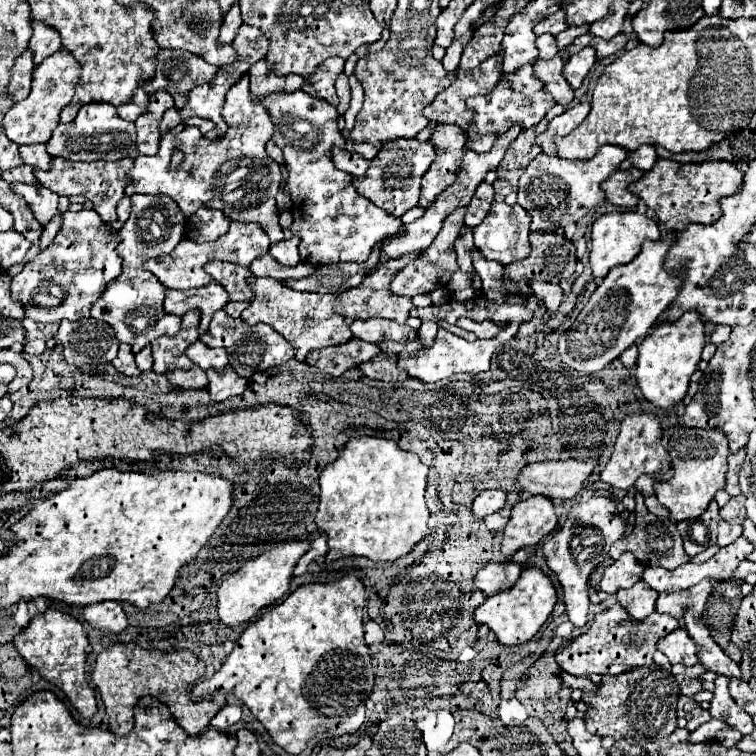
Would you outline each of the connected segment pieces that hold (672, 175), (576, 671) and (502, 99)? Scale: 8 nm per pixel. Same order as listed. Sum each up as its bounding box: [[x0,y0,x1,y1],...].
[[629,160,743,232],[555,604,677,678],[465,62,555,152]]

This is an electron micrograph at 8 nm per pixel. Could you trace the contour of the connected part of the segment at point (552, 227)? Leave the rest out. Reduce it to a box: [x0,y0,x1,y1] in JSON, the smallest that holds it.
[517,146,627,232]

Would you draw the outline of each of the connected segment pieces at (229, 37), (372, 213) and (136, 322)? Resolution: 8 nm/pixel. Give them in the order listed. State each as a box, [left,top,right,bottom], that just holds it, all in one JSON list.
[[219,2,241,44],[263,92,401,266],[91,196,185,354]]

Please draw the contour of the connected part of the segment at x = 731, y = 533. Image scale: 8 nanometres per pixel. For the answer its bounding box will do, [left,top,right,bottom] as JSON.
[717,522,743,546]

